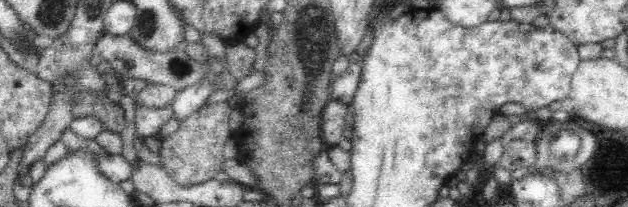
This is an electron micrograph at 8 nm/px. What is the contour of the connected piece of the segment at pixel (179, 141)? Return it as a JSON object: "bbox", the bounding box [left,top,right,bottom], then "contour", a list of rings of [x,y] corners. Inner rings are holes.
{"bbox":[158,102,232,186],"contour":[[[226,102],[209,106],[205,104],[179,122],[177,131],[166,137],[161,136],[163,143],[158,152],[160,166],[179,186],[193,186],[195,183],[211,180],[222,170],[221,164],[226,160],[223,149],[227,139],[232,137],[230,110]]]}

